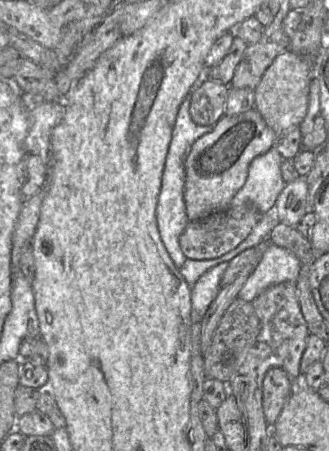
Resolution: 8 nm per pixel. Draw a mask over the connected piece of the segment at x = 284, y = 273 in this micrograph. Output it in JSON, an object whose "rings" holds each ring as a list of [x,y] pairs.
{"rings":[[[269,243],[254,272],[240,289],[237,298],[252,302],[269,287],[297,282],[301,263],[294,253]]]}

